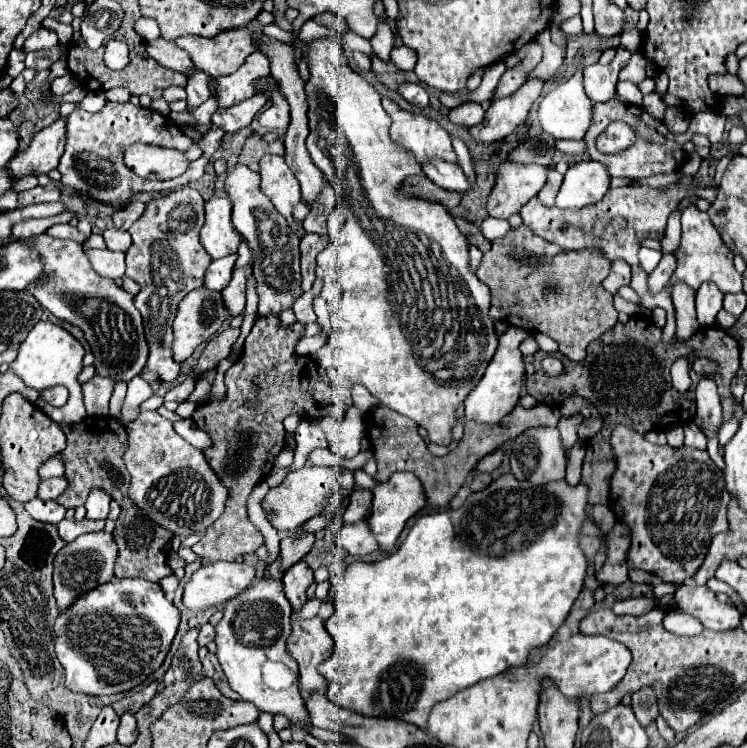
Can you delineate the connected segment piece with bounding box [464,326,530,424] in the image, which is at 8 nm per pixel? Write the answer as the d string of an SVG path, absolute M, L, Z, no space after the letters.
M508 326L508 330L504 334L500 334L500 344L498 350L492 358L492 362L488 364L482 380L476 384L476 388L468 394L466 398L466 416L474 422L482 422L482 424L498 424L506 414L510 414L514 410L514 406L518 404L520 398L520 390L522 390L522 382L524 382L524 362L522 362L522 352L518 350L520 342L530 336L524 328L516 328L516 326Z

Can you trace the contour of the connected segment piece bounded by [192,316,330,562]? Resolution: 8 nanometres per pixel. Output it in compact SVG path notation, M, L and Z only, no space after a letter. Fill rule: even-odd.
M276 316L256 320L252 332L246 336L242 356L226 372L226 378L224 378L226 388L228 388L226 398L202 404L194 412L194 420L198 422L198 426L202 426L202 430L206 430L210 434L210 438L214 438L212 446L204 450L204 456L206 456L210 468L220 478L220 482L228 488L228 500L226 500L224 514L206 530L202 540L192 546L192 550L200 558L206 558L208 562L236 560L242 554L256 552L256 548L260 548L264 544L262 532L248 520L246 504L248 504L248 496L252 494L254 486L264 476L264 466L266 466L266 476L268 476L268 472L272 470L272 458L276 456L276 452L280 452L284 448L286 430L282 426L282 420L288 414L294 414L294 408L306 408L306 414L312 414L312 412L316 412L316 408L322 406L324 400L330 400L330 386L320 380L316 362L308 356L294 354L294 344L302 338L302 330L304 330L304 326L300 322L296 322L288 328L282 328L280 320Z

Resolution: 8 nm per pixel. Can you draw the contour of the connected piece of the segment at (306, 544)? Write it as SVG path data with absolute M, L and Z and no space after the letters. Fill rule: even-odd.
M296 528L296 532L294 532L292 538L286 534L286 536L280 540L282 568L286 570L286 568L290 568L292 564L296 564L298 560L302 560L302 558L310 552L314 540L316 540L316 534L304 532L302 528Z

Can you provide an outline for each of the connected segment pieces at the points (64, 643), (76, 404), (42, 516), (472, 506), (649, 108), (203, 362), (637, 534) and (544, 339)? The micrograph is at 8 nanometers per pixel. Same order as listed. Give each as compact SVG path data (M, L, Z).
M114 578L108 584L96 586L96 590L78 596L68 610L58 614L54 624L56 632L54 648L66 672L66 688L90 696L118 694L132 690L162 666L178 624L180 624L180 612L164 596L160 584L142 578Z
M38 322L32 332L28 334L28 338L20 344L18 350L18 358L10 364L10 368L32 388L36 390L46 390L52 388L56 384L64 384L70 390L70 400L64 406L64 410L60 412L60 416L56 418L58 422L66 422L66 424L78 424L80 420L84 420L86 416L86 408L82 404L82 384L78 382L78 374L82 372L82 360L84 360L86 350L82 348L82 344L64 328L60 328L58 324L52 322Z
M34 498L30 500L28 504L24 504L24 508L28 510L28 514L38 520L38 522L50 522L50 524L58 524L64 514L66 514L66 508L60 506L58 502L54 500L40 500L40 498Z
M506 472L506 474L500 474L496 480L492 480L488 488L470 494L458 510L442 510L442 512L420 516L414 522L412 530L408 532L404 544L386 560L370 562L370 564L352 562L346 568L344 588L338 592L334 600L334 612L326 620L326 628L334 640L332 656L324 660L324 664L320 664L320 674L328 680L326 696L334 704L364 716L398 718L398 720L416 724L418 728L426 728L426 718L432 704L446 700L454 692L460 692L484 678L498 676L510 670L512 666L522 666L528 658L530 648L550 642L554 632L566 620L574 600L578 598L584 586L584 578L588 572L588 558L580 548L580 536L582 536L582 526L588 520L586 508L588 508L588 486L582 482L578 482L576 486L570 486L566 480L556 480L540 488L532 488L526 480L516 480L512 472Z
M655 92L643 97L642 108L644 108L644 110L646 110L646 112L648 112L651 116L654 116L657 120L663 120L666 107L667 106L662 97Z
M228 328L228 330L220 332L218 336L214 336L214 338L208 342L206 350L202 352L202 356L200 356L198 364L196 364L196 368L192 370L192 374L198 374L198 376L200 376L200 374L204 374L206 370L214 368L220 360L224 360L224 358L230 354L232 344L238 340L238 336L240 336L240 330L234 330L234 328Z
M616 426L610 438L610 448L616 460L616 470L610 480L610 506L616 518L630 526L632 546L628 550L628 566L660 576L664 582L682 582L692 578L702 564L710 540L718 532L728 530L728 500L730 494L724 488L722 470L712 462L706 450L688 446L658 446L628 426Z
M535 332L534 337L539 345L539 348L546 353L558 351L558 343L549 336Z

